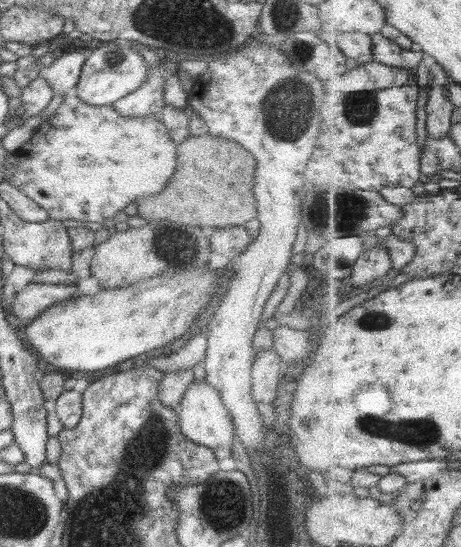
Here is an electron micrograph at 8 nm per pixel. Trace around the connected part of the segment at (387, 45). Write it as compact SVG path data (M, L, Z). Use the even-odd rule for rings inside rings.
M382 33L373 34L372 42L375 62L381 62L394 68L410 69L415 72L417 65L423 61L424 52L422 50L403 49L398 43L391 41Z

